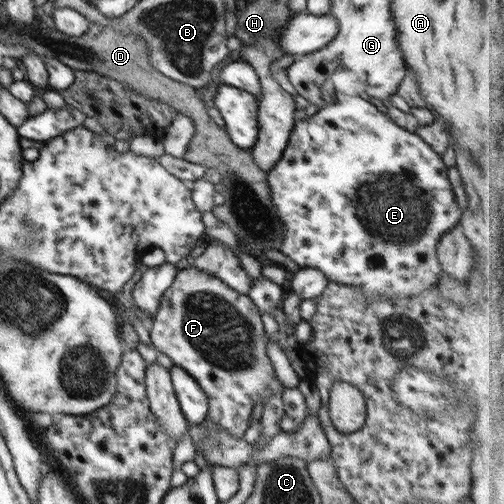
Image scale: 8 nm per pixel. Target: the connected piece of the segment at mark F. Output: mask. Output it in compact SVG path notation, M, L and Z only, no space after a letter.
M196 266L179 270L170 288L166 289L153 320L149 327L152 344L159 353L169 356L174 365L184 367L193 376L206 393L209 405L207 418L226 429L231 436L242 440L254 408L264 406L272 396L285 390L266 355L268 338L259 308L248 295L239 294L213 274Z

